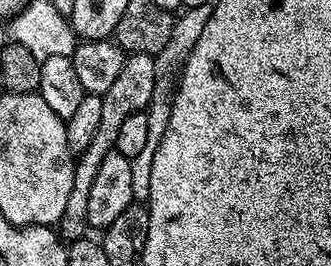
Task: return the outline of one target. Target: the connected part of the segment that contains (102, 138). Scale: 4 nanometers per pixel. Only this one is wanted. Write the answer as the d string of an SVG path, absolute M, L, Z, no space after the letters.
M150 53L130 54L123 64L121 75L114 80L113 87L102 96L101 124L97 126L97 135L93 135L93 143L89 143L84 153L78 154L73 175L73 191L69 191L69 203L65 203L65 211L57 226L57 232L64 242L77 241L88 232L89 191L93 187L93 179L97 176L105 155L109 155L114 150L117 133L121 131L121 123L125 123L129 115L144 112L157 92L155 61L156 58Z

